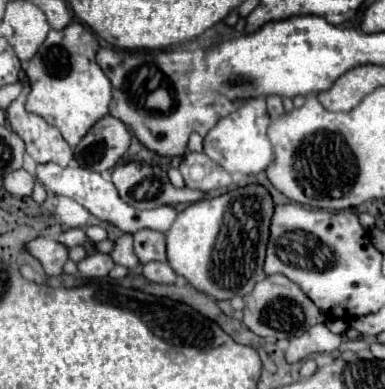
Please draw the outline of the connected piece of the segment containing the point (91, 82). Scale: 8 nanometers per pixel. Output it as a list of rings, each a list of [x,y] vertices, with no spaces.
[[[68,24],[64,30],[50,30],[48,32],[48,38],[40,46],[40,52],[36,52],[36,56],[28,62],[28,68],[26,68],[26,76],[30,78],[30,84],[32,84],[32,90],[30,90],[28,102],[26,102],[28,112],[42,116],[44,120],[48,120],[48,124],[56,126],[62,132],[62,138],[72,148],[76,148],[76,144],[86,136],[86,132],[100,118],[106,116],[108,104],[112,98],[110,80],[106,78],[106,74],[96,64],[98,48],[100,48],[100,44],[92,32],[88,32],[82,24]]]

